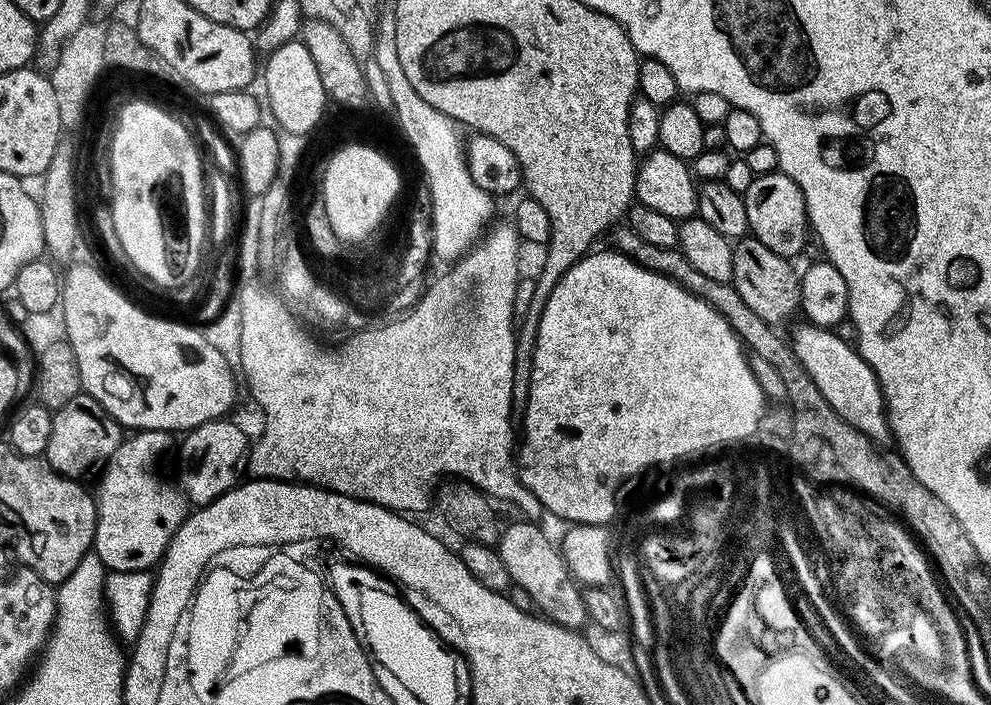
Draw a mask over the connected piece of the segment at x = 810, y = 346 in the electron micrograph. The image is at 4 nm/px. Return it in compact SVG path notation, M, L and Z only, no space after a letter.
M807 322L801 325L801 328L794 329L792 336L790 335L792 352L806 370L806 374L814 378L814 386L822 390L822 398L826 398L826 402L834 406L840 417L850 422L854 430L866 434L869 440L887 441L890 436L888 413L874 370L870 370L870 366L860 357L859 351L851 343L836 337L832 330L816 328Z

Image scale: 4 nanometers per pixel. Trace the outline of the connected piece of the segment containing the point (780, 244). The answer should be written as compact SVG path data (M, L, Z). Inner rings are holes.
M782 171L753 176L750 186L743 192L748 230L762 246L774 250L785 258L799 257L803 244L810 239L810 225L802 190Z

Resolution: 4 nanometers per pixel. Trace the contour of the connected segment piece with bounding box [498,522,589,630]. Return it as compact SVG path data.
M521 522L503 529L498 541L498 551L511 576L520 576L518 586L530 594L533 605L553 624L561 624L563 628L583 629L589 622L587 608L584 605L584 593L568 570L568 563L552 540L536 522Z

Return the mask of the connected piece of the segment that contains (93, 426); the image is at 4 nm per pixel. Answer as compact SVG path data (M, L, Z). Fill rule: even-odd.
M79 394L52 412L50 446L46 446L44 456L58 474L80 478L83 477L83 472L90 471L95 464L103 465L114 454L121 439L122 429L119 422L93 396Z

